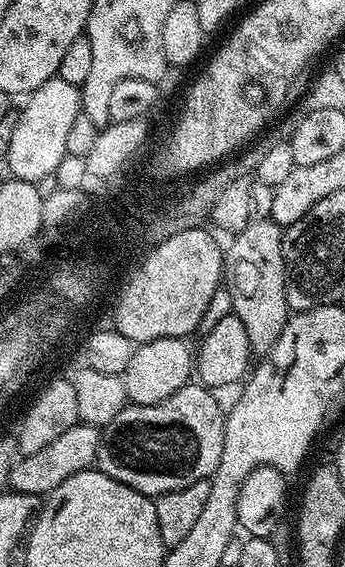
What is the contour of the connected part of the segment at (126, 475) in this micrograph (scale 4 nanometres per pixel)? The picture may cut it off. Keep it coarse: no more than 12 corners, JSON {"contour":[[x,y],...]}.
{"contour":[[191,381],[101,428],[97,470],[151,497],[209,479],[224,407]]}

